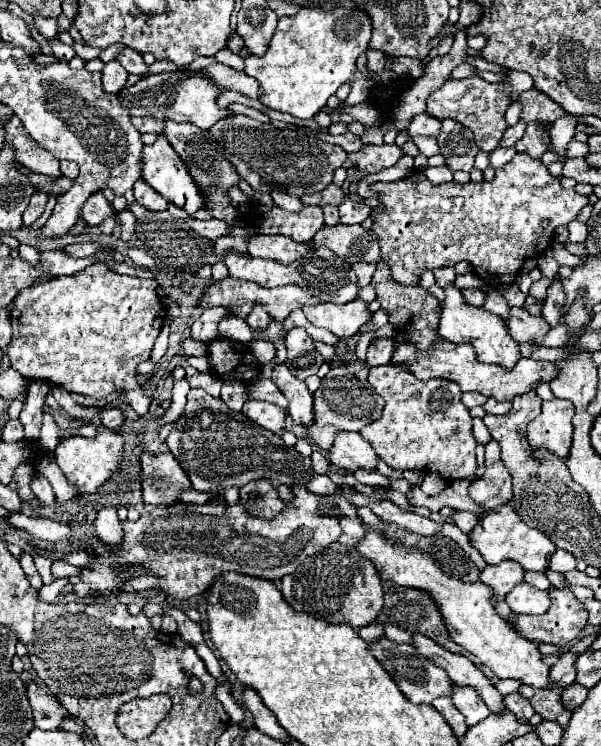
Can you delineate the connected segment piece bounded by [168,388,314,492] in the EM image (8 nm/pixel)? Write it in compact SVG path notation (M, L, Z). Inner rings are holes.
M202 388L188 392L182 416L178 418L172 432L168 434L168 448L176 456L176 460L180 462L182 470L188 474L194 490L198 490L198 492L220 492L220 490L228 490L232 486L240 488L240 486L254 482L254 480L268 480L276 488L278 488L278 484L306 486L314 474L310 456L300 456L294 448L288 448L280 436L256 426L242 412L230 410L220 398L210 396Z

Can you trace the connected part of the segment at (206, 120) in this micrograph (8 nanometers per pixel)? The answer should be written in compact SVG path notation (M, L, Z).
M174 70L138 80L134 86L120 92L120 100L124 102L124 108L128 108L132 116L154 116L160 120L168 118L174 122L190 122L200 130L210 130L218 120L234 114L228 106L220 108L216 104L220 94L222 90L210 78L198 74L184 78L182 70Z

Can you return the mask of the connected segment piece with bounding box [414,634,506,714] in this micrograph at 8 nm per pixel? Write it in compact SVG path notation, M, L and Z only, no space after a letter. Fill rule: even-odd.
M414 634L414 648L420 654L428 656L438 668L446 670L446 674L452 678L456 686L474 688L492 714L502 714L506 710L502 694L492 686L492 682L484 676L484 672L474 662L470 662L466 656L452 654L444 650L442 646L438 646L436 642L432 642L430 638L418 636L418 634Z

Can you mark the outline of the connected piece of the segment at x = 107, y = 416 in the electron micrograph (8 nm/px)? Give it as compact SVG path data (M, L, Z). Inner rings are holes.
M110 408L110 410L102 412L102 424L110 426L112 430L118 430L124 422L126 422L126 414L118 408Z

